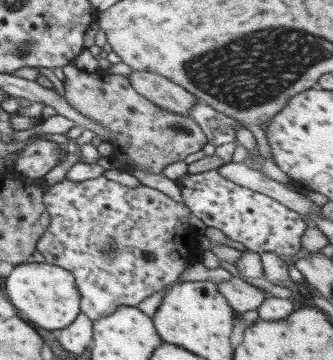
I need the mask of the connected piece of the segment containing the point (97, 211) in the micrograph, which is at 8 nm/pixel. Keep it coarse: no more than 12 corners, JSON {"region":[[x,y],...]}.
{"region":[[103,176],[47,186],[36,250],[92,322],[176,282],[202,227]]}

